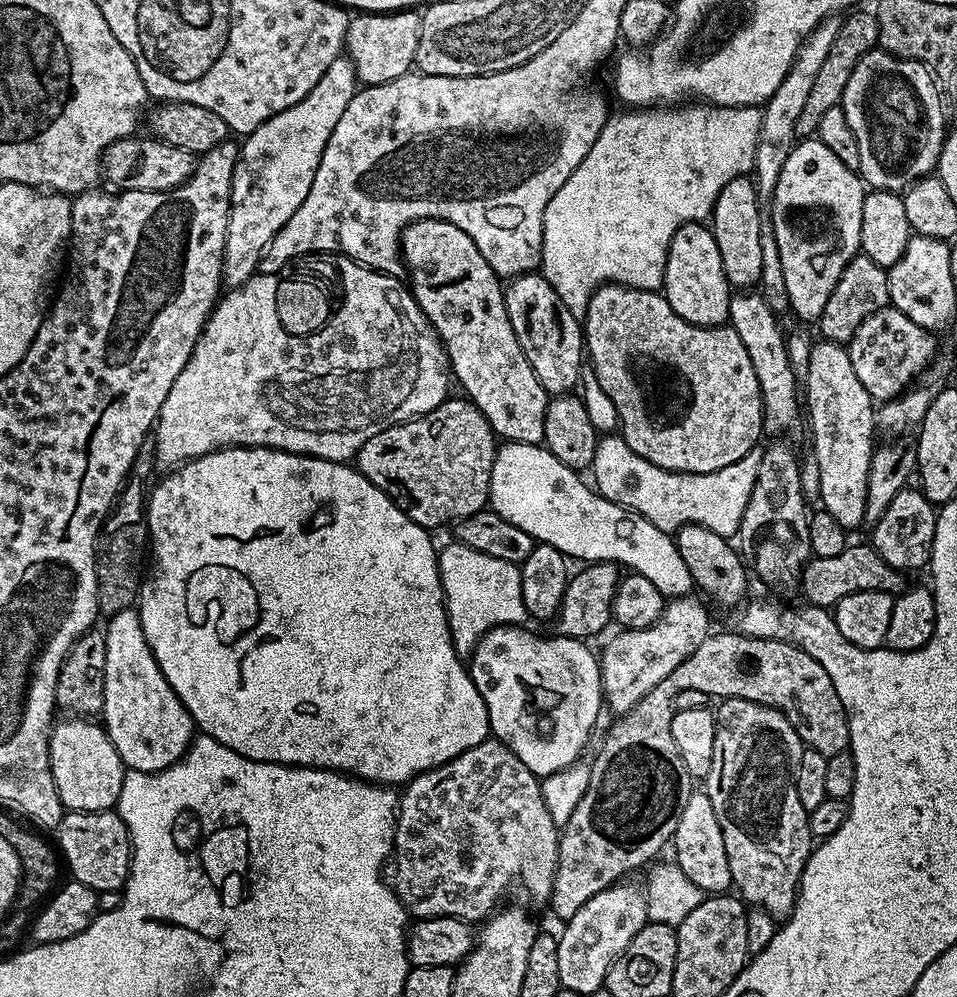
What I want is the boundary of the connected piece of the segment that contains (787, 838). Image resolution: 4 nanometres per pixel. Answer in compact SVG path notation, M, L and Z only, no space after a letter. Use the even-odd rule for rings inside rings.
M721 700L724 701L720 709L717 707L714 712L714 762L706 777L706 791L710 806L714 806L714 814L718 814L718 826L722 826L722 842L726 842L726 862L730 862L732 888L749 905L766 910L774 918L786 918L792 913L800 879L814 847L814 837L808 825L809 812L798 799L796 789L796 767L806 745L779 708L749 700Z

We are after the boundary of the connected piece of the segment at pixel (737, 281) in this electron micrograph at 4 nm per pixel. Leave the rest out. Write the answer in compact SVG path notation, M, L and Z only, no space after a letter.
M739 176L718 194L712 207L710 227L714 242L718 242L718 254L722 254L722 270L729 285L736 290L752 290L760 283L762 274L761 227L759 210L761 206L756 198L756 185L748 176Z

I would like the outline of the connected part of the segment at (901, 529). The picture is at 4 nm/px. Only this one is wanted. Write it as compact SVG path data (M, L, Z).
M912 486L903 488L894 498L894 502L886 506L886 514L882 514L882 518L871 525L870 543L887 564L900 572L911 574L915 568L920 568L923 564L925 567L932 559L936 514L937 509L925 498L923 491Z

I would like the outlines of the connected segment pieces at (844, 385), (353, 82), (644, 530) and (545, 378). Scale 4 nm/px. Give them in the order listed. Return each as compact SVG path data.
M825 339L813 343L802 396L806 401L806 428L808 424L812 431L810 452L818 460L819 503L845 530L861 527L866 512L866 478L870 478L874 451L872 435L878 432L877 409L866 386L858 382L845 345Z
M341 54L330 62L326 74L318 78L318 86L294 106L274 114L262 126L247 133L248 140L238 148L234 174L232 175L232 209L228 215L228 236L224 239L223 283L235 290L257 275L260 260L269 242L290 222L294 210L306 202L310 186L314 186L314 174L318 174L318 162L322 162L322 150L338 126L350 98L358 90L356 65Z
M509 440L497 447L488 503L506 522L526 530L533 541L554 546L565 558L628 567L635 575L650 578L665 598L687 597L694 585L675 539L642 514L601 496L580 476L577 469L554 458L546 446Z
M527 272L507 281L504 290L506 314L510 314L510 326L526 354L526 362L534 370L538 382L548 391L549 397L571 393L580 383L580 374L586 367L584 329L581 321L562 302L562 298L550 286L543 274Z

